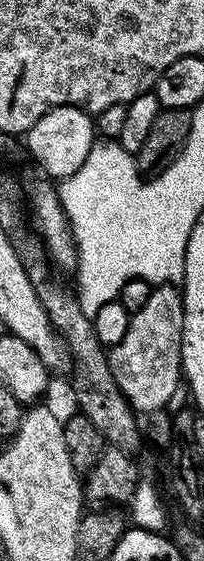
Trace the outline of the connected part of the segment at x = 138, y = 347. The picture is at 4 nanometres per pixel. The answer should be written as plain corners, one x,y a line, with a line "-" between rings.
158,285
153,288
140,310
131,314
124,338
109,348
108,358
112,377
120,393
138,413
149,413
169,408
178,382
183,382
182,334
184,333
184,309
182,293
174,285

